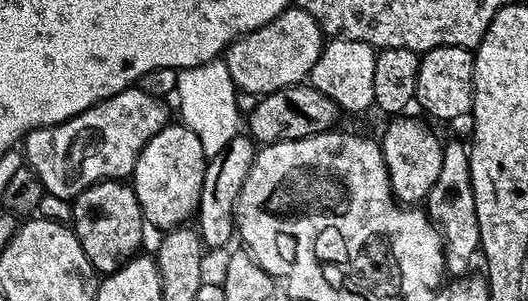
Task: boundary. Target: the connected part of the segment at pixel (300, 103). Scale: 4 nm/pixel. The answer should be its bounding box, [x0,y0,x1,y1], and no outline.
[245,82,341,145]

